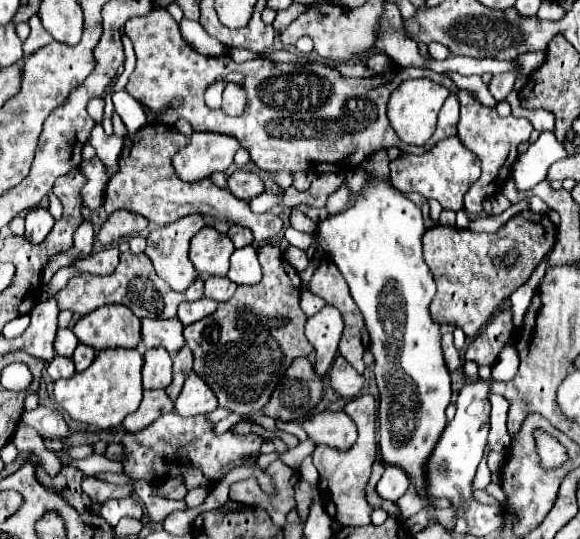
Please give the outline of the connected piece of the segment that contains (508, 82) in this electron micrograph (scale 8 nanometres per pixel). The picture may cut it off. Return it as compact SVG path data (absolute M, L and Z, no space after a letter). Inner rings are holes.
M504 73L504 75L496 75L488 87L490 87L490 93L494 95L496 101L504 101L508 97L508 93L512 91L514 87L514 81L516 81L516 73Z

